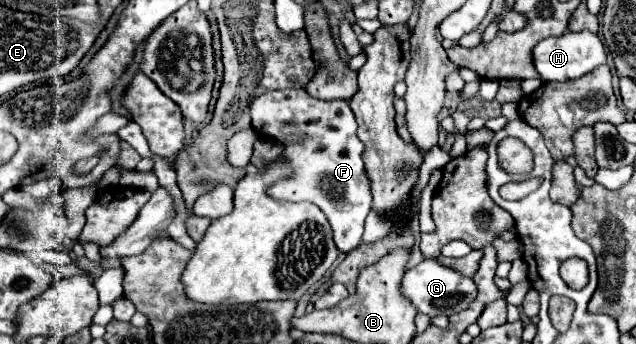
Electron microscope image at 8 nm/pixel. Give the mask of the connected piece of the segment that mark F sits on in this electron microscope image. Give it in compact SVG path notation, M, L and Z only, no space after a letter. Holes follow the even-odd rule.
M305 88L274 90L256 97L250 103L250 117L252 117L252 129L258 133L260 139L274 139L284 143L280 153L280 163L286 163L290 167L290 175L284 179L278 179L268 187L268 195L280 201L288 203L300 203L310 201L316 207L324 211L324 215L330 221L334 243L342 253L350 253L362 243L364 233L364 219L370 213L370 181L364 171L364 145L356 137L356 121L352 115L352 109L348 107L348 101L334 99L334 101L320 101L310 97ZM286 135L300 135L300 143L286 143Z

